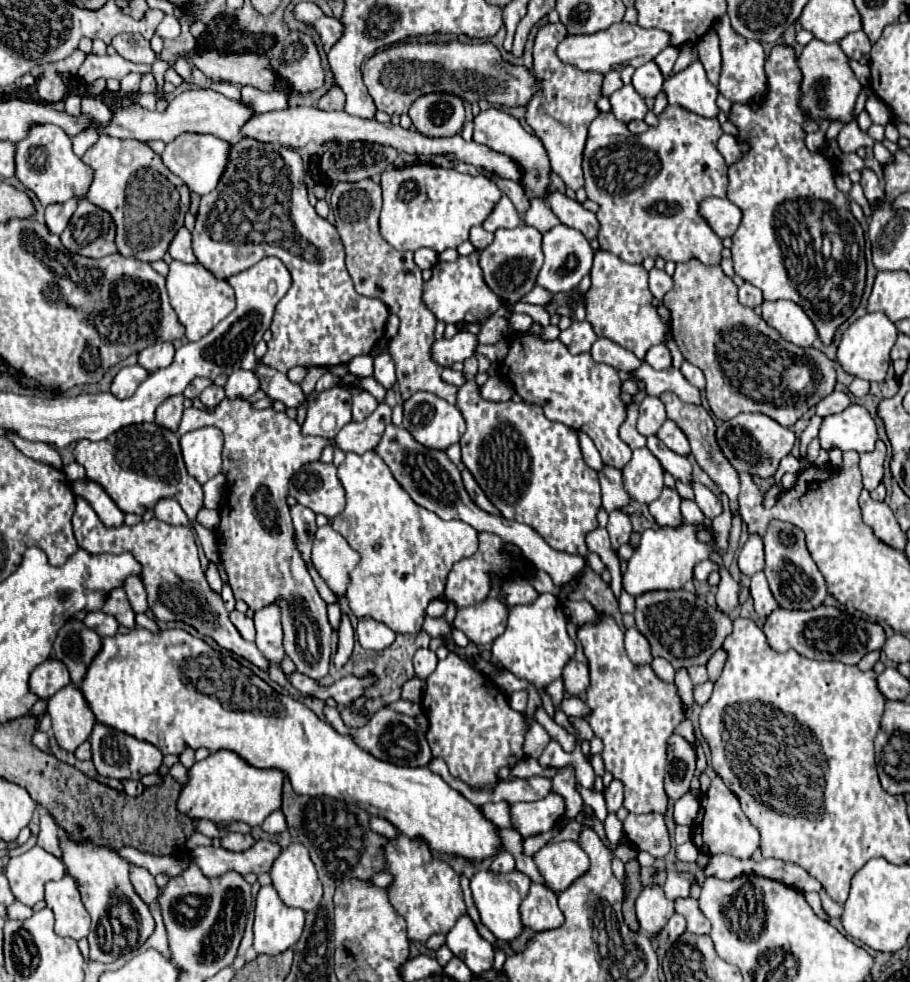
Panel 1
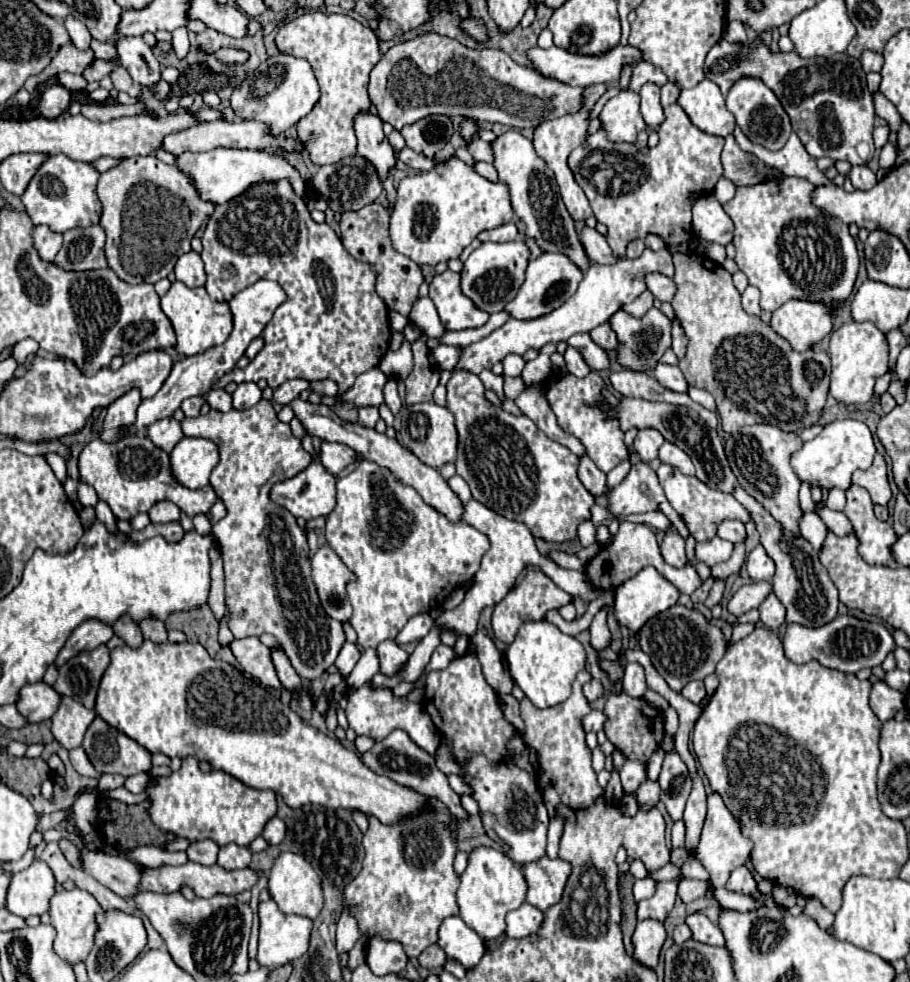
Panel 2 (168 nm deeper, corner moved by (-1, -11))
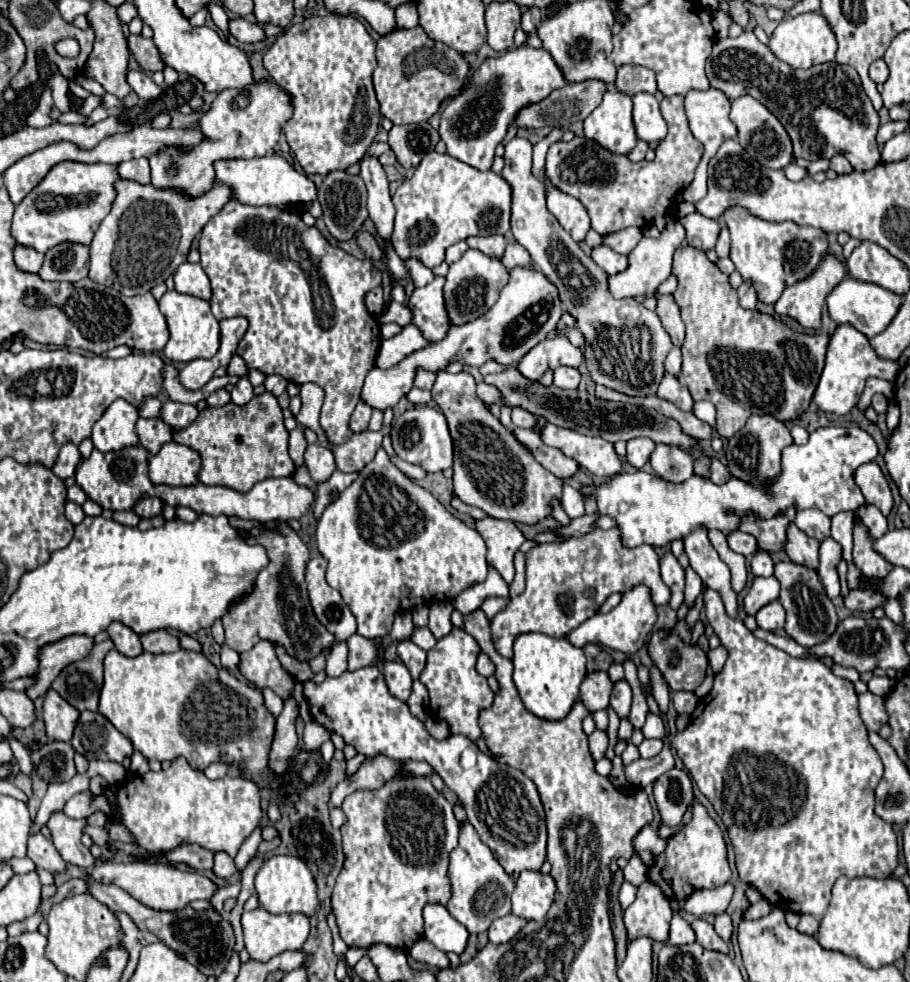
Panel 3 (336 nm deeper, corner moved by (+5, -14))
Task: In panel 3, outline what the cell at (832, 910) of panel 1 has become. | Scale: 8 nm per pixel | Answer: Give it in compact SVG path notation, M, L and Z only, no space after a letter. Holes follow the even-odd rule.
M800 914L800 922L798 922L796 928L798 928L800 932L804 932L804 934L816 936L816 934L818 934L818 928L820 928L820 922L818 922L818 918L814 918L814 916Z

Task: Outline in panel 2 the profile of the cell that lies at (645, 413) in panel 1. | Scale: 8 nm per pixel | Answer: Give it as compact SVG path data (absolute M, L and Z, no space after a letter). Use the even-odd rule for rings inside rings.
M640 429L634 439L634 451L644 463L648 463L658 457L658 449L662 443L664 443L664 437L656 429Z

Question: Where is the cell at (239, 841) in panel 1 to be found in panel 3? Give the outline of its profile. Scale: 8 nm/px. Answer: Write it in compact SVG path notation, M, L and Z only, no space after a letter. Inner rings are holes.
M216 852L214 854L214 868L212 870L220 878L230 878L236 872L236 864L234 864L234 860L226 852Z

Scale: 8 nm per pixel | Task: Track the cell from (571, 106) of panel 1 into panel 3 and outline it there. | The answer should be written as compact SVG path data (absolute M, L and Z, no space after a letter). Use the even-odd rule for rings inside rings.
M546 178L546 188L548 188L548 210L558 218L558 222L572 234L576 242L584 240L586 232L590 230L590 216L586 208L570 194L558 190L548 178Z

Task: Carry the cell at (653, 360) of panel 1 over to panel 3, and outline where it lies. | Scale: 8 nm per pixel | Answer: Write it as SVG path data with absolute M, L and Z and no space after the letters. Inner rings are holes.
M668 372L662 376L662 382L660 382L656 394L660 398L676 404L680 410L692 410L694 400L692 400L688 388L684 388L684 384L680 384L680 380Z

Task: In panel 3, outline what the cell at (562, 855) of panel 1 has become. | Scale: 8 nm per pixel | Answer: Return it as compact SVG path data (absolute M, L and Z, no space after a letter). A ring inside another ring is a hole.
M524 870L516 880L512 894L512 914L526 920L540 920L554 902L556 882L550 874Z

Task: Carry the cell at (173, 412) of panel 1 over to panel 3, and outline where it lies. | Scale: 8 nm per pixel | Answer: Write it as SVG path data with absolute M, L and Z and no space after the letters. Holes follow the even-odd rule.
M140 418L136 432L140 432L140 444L150 454L156 454L166 442L172 440L172 428L168 428L162 418Z

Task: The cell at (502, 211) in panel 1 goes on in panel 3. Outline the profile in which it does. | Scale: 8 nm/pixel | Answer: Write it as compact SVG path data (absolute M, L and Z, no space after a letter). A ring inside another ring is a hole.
M494 234L494 236L470 236L470 238L466 238L466 242L468 242L470 248L476 248L476 250L484 252L486 256L496 256L496 258L502 258L504 248L506 248L506 240L500 234Z

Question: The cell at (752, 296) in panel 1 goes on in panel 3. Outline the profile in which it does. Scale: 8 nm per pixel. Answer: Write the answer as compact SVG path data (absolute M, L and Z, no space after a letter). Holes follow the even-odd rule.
M744 282L744 284L738 288L738 300L740 300L740 306L746 308L746 310L754 310L754 308L756 308L756 304L758 304L756 292L754 292L754 288L752 288L748 282Z

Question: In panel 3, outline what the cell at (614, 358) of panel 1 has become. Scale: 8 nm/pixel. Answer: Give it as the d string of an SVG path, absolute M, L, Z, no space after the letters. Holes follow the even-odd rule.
M550 336L538 346L534 346L518 364L518 372L524 378L540 378L544 370L556 368L556 366L572 366L578 368L584 362L584 352L576 348L566 336Z

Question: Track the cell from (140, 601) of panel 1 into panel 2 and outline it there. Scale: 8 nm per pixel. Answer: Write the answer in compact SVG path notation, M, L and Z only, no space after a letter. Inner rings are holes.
M146 619L140 623L140 631L144 635L144 639L150 639L154 643L166 643L168 641L168 633L166 633L166 625L158 619Z

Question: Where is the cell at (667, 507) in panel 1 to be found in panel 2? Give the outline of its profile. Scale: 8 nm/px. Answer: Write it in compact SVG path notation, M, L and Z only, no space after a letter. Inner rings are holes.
M676 529L668 531L662 545L660 545L662 557L668 565L672 567L684 567L686 565L686 553L684 553L684 539L680 537L680 533Z

